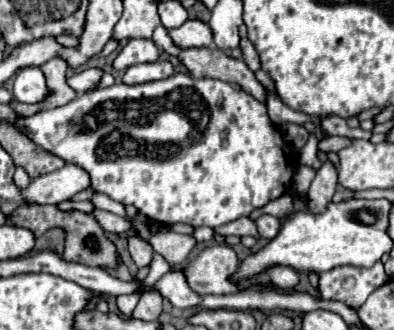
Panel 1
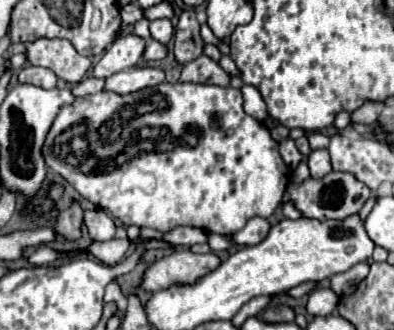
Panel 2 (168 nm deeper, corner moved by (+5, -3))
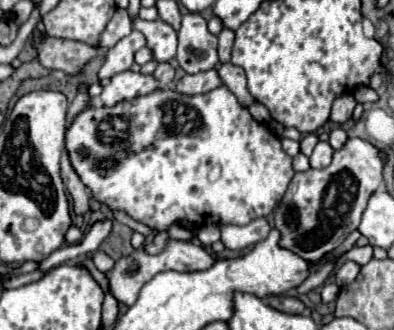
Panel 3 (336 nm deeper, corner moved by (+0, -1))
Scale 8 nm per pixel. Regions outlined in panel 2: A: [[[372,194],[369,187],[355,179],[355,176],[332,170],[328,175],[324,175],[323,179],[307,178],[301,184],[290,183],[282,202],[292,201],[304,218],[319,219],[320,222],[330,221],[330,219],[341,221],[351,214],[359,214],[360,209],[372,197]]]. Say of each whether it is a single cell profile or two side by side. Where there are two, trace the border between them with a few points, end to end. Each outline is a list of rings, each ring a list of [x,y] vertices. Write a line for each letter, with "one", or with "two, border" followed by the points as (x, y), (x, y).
A: one

